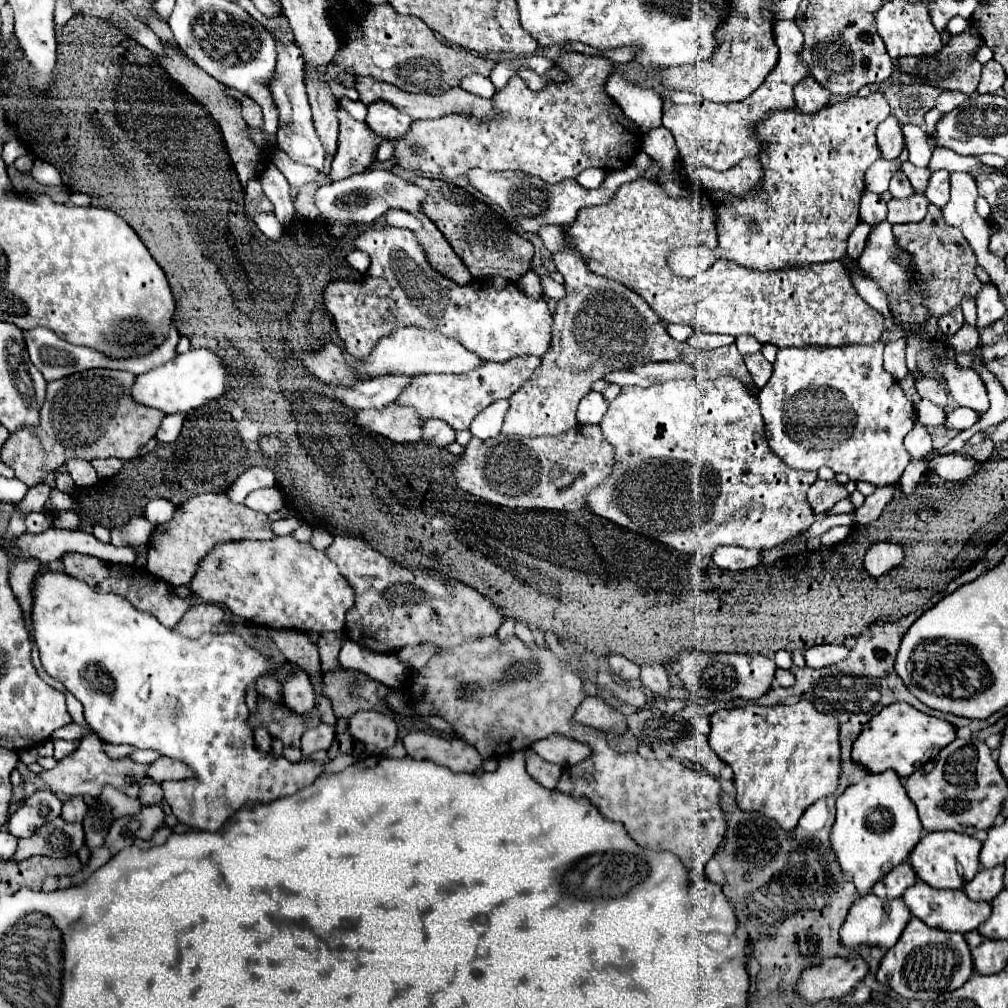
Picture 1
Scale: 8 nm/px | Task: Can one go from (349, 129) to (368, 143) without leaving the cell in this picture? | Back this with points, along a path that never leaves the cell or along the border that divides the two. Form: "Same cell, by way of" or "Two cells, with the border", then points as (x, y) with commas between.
Same cell, by way of (357, 135)

